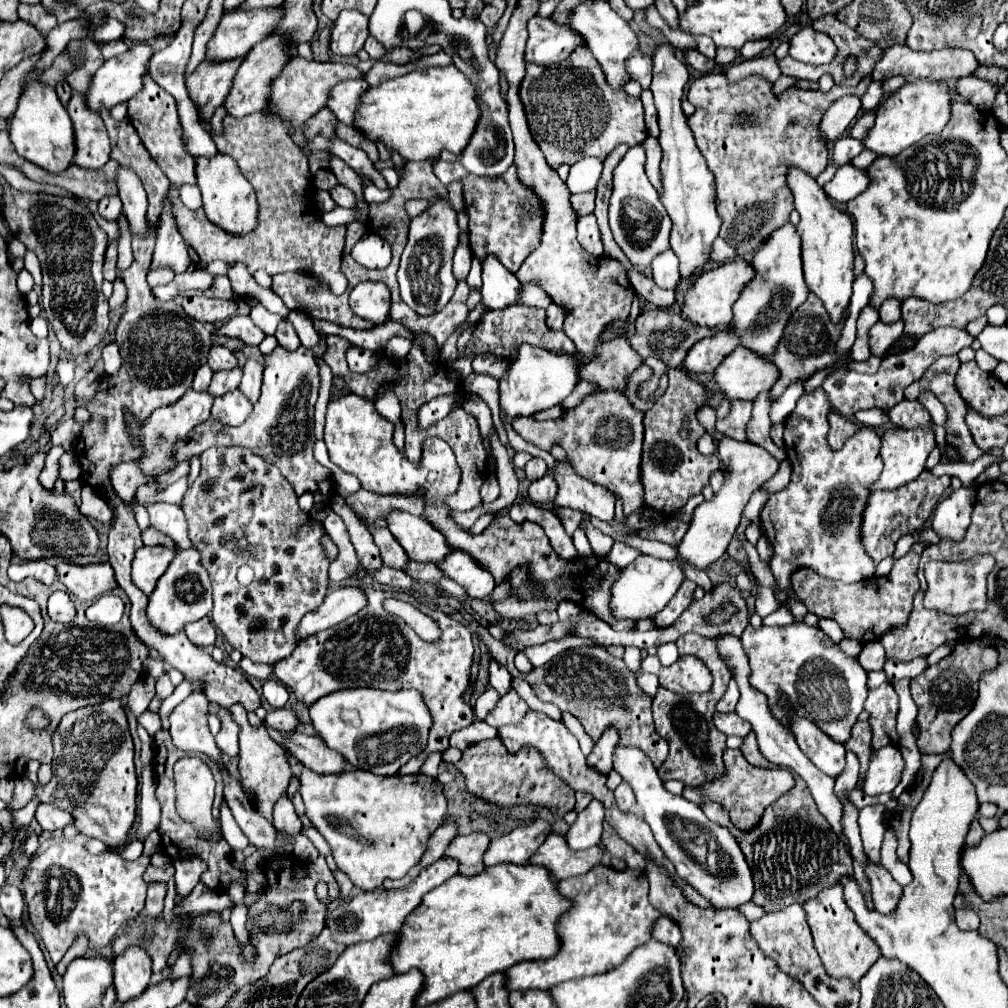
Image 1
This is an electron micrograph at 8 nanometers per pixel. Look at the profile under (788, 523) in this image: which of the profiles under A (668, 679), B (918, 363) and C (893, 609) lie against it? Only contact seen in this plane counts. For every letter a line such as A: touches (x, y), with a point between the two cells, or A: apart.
A: apart
B: touches (827, 397)
C: touches (826, 577)

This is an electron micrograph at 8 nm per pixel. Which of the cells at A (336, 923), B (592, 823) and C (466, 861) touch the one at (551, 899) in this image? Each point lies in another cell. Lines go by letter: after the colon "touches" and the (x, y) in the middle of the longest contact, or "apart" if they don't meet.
A: touches (421, 901)
B: apart
C: touches (471, 875)

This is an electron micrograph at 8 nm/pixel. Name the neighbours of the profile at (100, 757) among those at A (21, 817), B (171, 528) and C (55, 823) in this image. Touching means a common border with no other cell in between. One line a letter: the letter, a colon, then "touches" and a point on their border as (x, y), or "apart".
A: touches (27, 802)
B: apart
C: touches (61, 807)

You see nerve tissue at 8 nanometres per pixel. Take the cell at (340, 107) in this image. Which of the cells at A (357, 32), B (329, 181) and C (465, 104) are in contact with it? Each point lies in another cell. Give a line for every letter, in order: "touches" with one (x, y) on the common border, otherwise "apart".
A: apart
B: apart
C: touches (358, 105)

